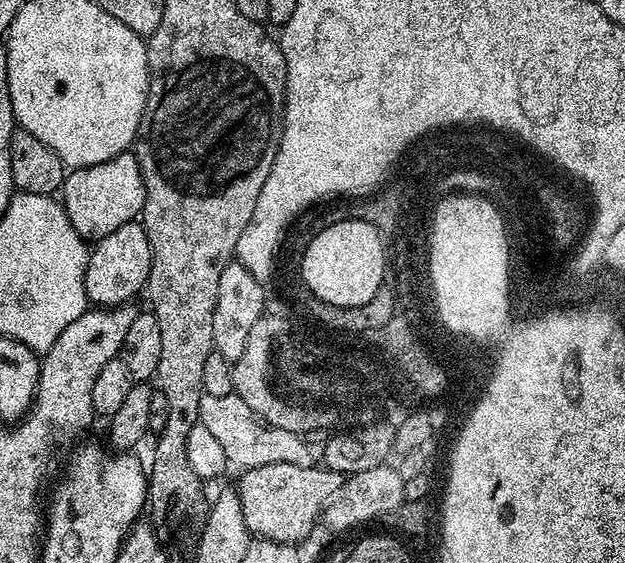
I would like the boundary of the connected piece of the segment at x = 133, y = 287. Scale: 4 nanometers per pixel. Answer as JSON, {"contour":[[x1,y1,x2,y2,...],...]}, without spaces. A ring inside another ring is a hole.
{"contour":[[132,222,125,226,117,226,113,234,101,238,90,249,87,257,87,269,85,270,85,294,88,301,95,306,118,306,130,301,137,292,143,292,147,283,147,275,151,269,151,247,147,231,142,223]]}

